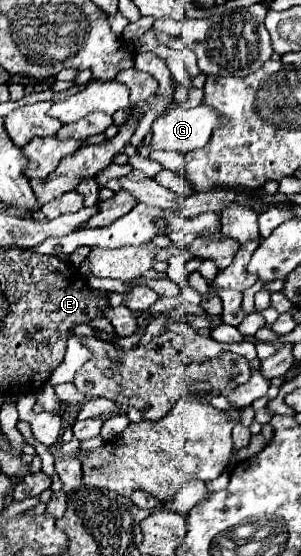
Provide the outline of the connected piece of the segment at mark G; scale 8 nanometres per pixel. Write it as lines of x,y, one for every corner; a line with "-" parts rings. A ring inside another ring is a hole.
177,105
155,119
151,129
151,145
153,149
189,153
205,147
219,123
221,117
209,105
199,105
193,109
183,109

